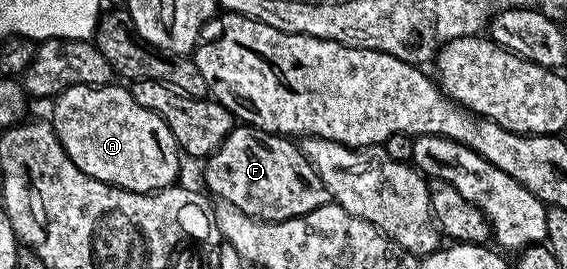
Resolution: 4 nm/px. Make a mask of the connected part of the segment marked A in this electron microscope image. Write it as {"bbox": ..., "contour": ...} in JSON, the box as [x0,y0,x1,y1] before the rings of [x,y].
{"bbox":[49,82,183,195],"contour":[[[114,82],[103,87],[71,86],[61,92],[52,104],[53,116],[50,115],[49,120],[53,132],[59,138],[64,152],[88,177],[145,195],[172,187],[178,181],[176,178],[183,156],[170,127],[153,111],[139,105],[126,85],[123,87]]]}

